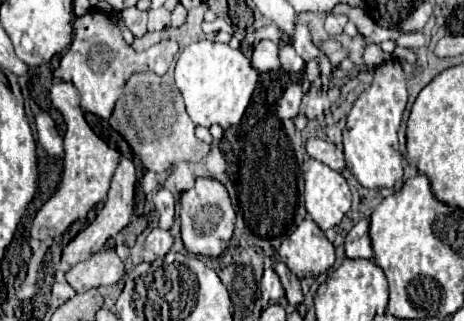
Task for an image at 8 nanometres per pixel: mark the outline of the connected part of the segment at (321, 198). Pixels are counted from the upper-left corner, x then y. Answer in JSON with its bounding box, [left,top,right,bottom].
[304,158,352,230]

